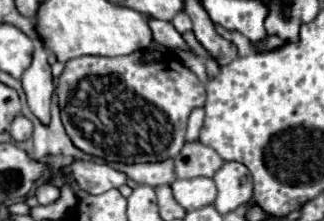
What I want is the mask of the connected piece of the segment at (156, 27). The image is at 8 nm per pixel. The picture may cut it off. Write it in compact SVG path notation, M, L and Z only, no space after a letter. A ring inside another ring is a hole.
M149 19L149 27L153 31L153 39L159 45L165 45L169 49L187 49L183 37L177 33L177 29L169 21L159 21L159 19Z

